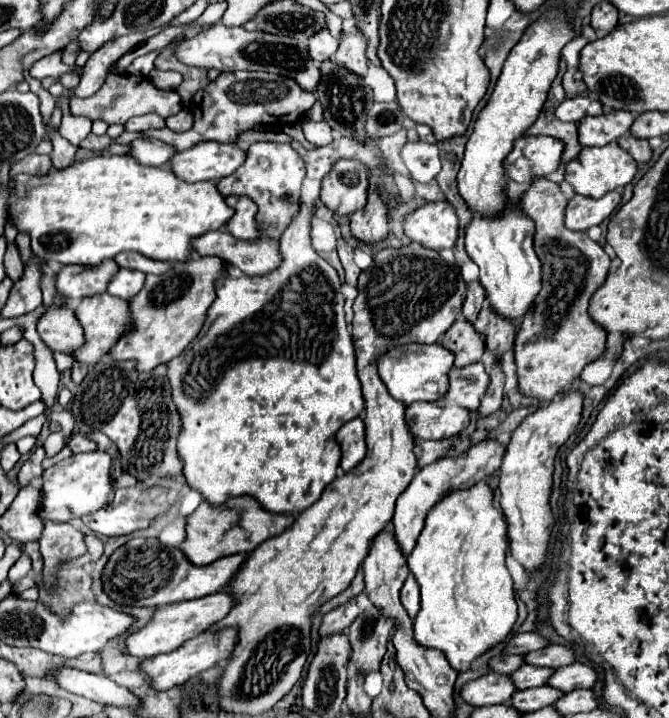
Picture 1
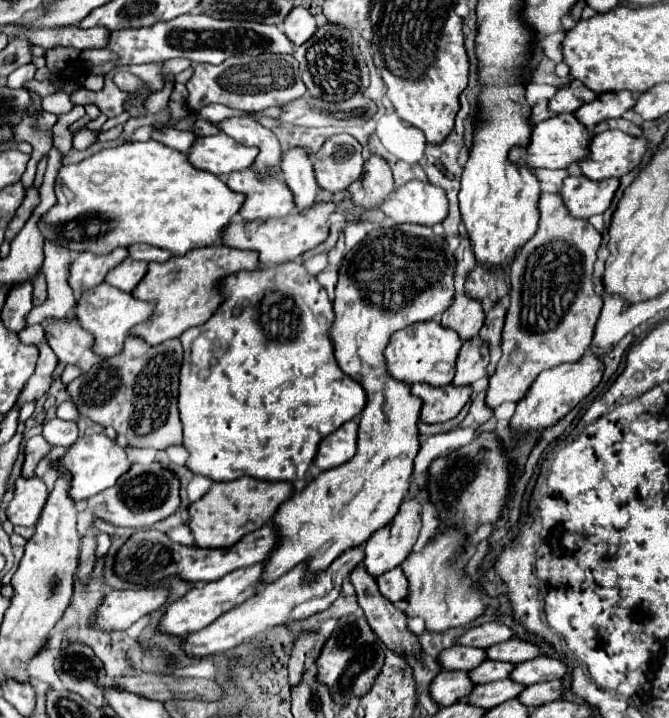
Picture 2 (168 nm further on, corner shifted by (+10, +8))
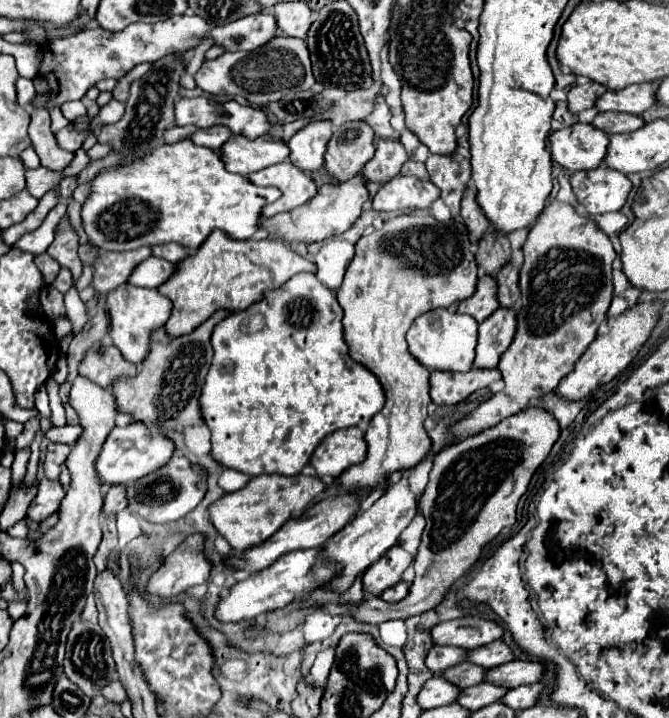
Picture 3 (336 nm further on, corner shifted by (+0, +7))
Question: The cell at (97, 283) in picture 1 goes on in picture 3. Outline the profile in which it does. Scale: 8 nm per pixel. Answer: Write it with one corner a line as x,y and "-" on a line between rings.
138,247
124,253
100,253
94,261
94,277
90,287
100,295
112,291
114,287
120,287
122,283
126,283
132,269
146,257
150,257
150,247

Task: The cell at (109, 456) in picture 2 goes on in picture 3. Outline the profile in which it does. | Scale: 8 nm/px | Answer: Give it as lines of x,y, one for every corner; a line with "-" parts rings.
132,423
128,427
116,427
104,441
104,447
96,459
96,473
102,485
128,485
148,471
162,467
174,453
174,445
170,439
162,435
152,435
144,423

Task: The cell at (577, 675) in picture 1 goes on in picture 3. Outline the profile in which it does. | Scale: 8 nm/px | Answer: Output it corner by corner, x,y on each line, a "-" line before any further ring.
510,661
496,669
490,669
490,675
486,675
486,681
504,685
508,689
538,683
546,673
546,665
540,661

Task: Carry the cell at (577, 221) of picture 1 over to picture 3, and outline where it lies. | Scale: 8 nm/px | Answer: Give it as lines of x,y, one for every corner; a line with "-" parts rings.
602,165
590,171
572,173
570,183
578,203
582,203
590,215
620,211
632,189
626,175

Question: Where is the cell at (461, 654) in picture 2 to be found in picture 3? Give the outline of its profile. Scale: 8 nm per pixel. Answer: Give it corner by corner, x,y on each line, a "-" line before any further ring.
434,645
430,649
430,655
426,655
426,665
430,667
430,671
440,675
446,669
456,667
462,661
466,661
466,653
468,651
462,649
462,647
440,647
440,645

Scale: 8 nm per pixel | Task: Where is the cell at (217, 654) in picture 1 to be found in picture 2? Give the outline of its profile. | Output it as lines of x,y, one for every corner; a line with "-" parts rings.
356,546
356,548
346,550
344,554
340,554
326,570
322,570
318,574
312,574
312,576
308,572
308,562
300,562
298,566
288,570
284,576
280,576
272,584
262,586
262,590
254,598
244,602
242,606
222,614
210,626
190,634
184,642
184,650
192,656
210,656
210,654
226,652
226,650
242,644
244,640
250,640
250,638
258,636
260,632
264,632
268,628
298,622
298,620
304,620
312,614
318,614
318,612
326,610
338,598
344,578
348,578
350,572
358,564
362,564
362,560
364,560
364,550
360,546

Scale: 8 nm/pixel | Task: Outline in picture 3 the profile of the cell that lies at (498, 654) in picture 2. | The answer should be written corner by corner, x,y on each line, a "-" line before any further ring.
494,641
494,643
488,643
486,647
478,647
470,651
468,661
490,669
490,667
498,667
508,661
514,661
514,653
504,641

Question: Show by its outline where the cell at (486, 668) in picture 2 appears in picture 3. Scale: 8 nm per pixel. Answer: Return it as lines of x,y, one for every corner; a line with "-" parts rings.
464,661
464,663
448,669
442,677
446,677
448,681
454,681
454,685
466,689
466,687
472,687
472,685
482,683
486,679
486,673
488,673
486,667
476,665
476,663
470,663
470,661

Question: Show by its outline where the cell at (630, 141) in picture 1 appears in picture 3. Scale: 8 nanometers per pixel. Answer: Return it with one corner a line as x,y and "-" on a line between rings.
598,113
592,121
594,127
604,131
606,135
614,133
632,133
644,125
642,117
636,115
618,115
618,113

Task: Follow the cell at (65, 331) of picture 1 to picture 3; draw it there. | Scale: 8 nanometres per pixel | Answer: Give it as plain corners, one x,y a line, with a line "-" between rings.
100,345
88,349
80,367
80,375
86,375
94,383
108,387
118,377
130,377
138,373
138,367
122,357
122,353
114,345

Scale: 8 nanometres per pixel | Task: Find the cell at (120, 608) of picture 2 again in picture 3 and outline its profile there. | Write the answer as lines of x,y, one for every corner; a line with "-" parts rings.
190,535
148,579
144,593
172,599
198,583
206,583
212,565
202,553
202,541
202,535

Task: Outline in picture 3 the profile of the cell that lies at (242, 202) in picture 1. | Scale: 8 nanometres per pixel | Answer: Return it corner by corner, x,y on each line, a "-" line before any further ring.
284,161
280,165
272,165
262,171
254,171
248,175
248,181
254,185
264,185
264,187
278,187
280,189
280,199
274,203
268,203
262,209
262,217
272,217
282,211
292,211
304,203
308,203
316,193
316,185
310,175
302,175
290,161

